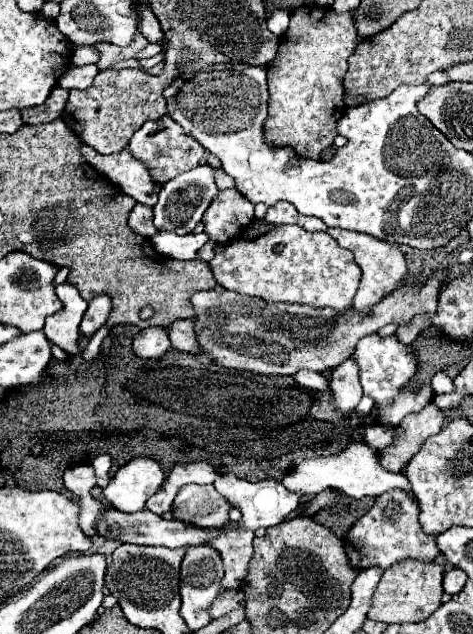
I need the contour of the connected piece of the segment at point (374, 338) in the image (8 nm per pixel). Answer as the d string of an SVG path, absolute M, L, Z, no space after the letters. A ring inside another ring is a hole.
M378 334L364 336L354 350L354 360L360 368L360 384L364 388L364 394L374 398L380 410L380 420L382 426L398 426L400 420L416 410L422 410L426 404L432 402L432 388L424 386L418 392L410 392L406 386L416 374L416 358L410 352L410 346L404 346L396 340L396 336L390 338L380 338ZM410 362L410 364L406 364Z

